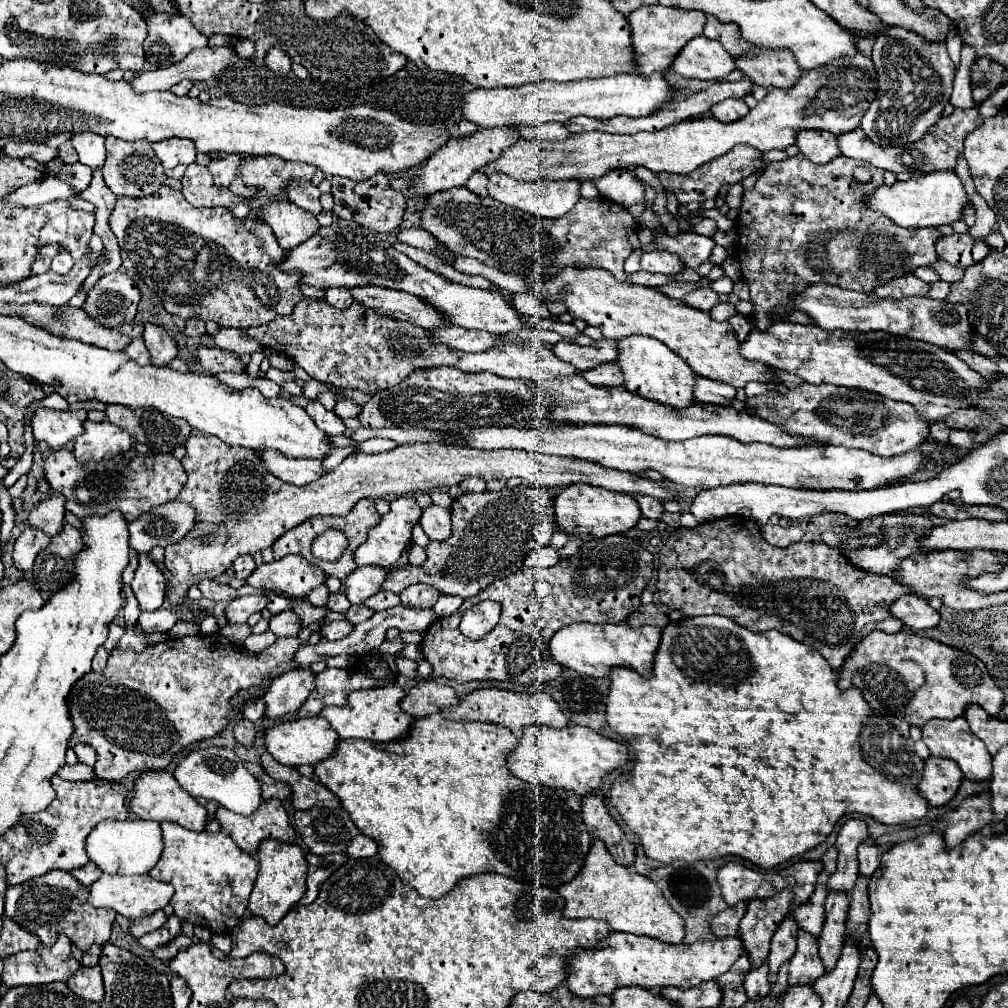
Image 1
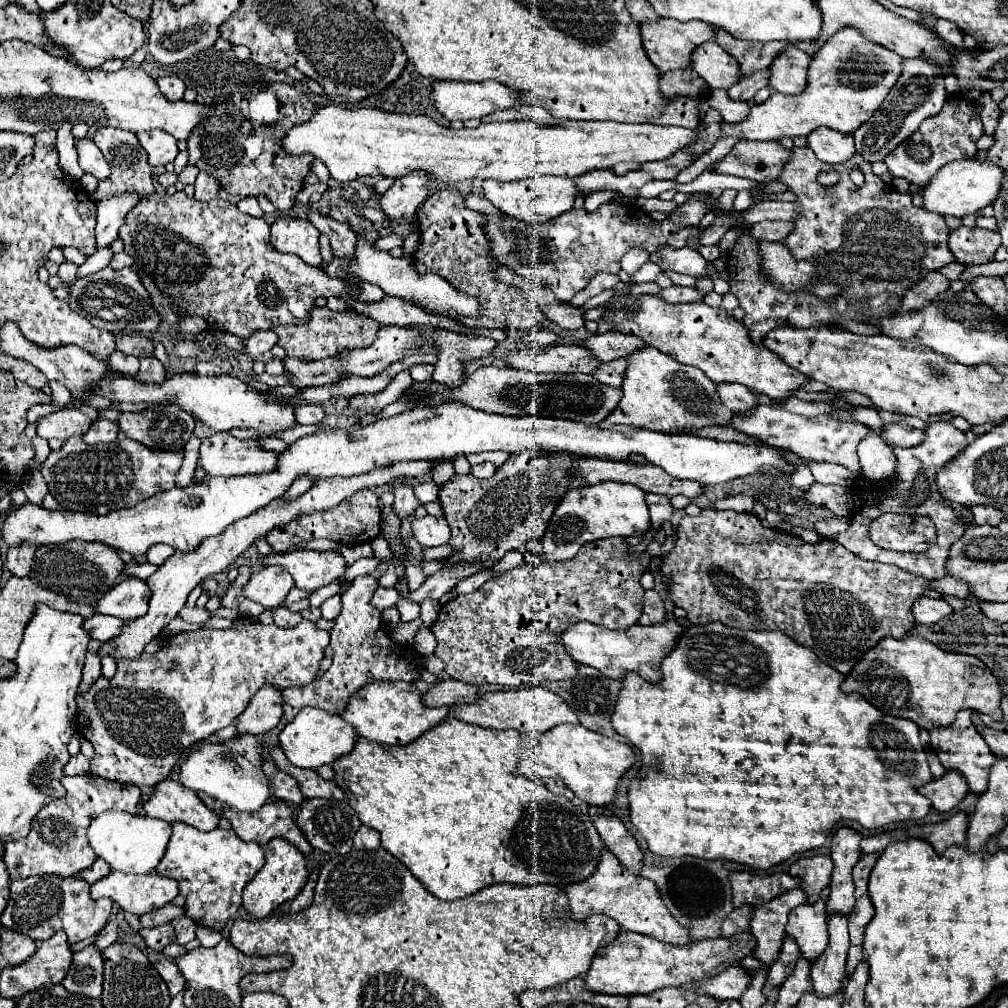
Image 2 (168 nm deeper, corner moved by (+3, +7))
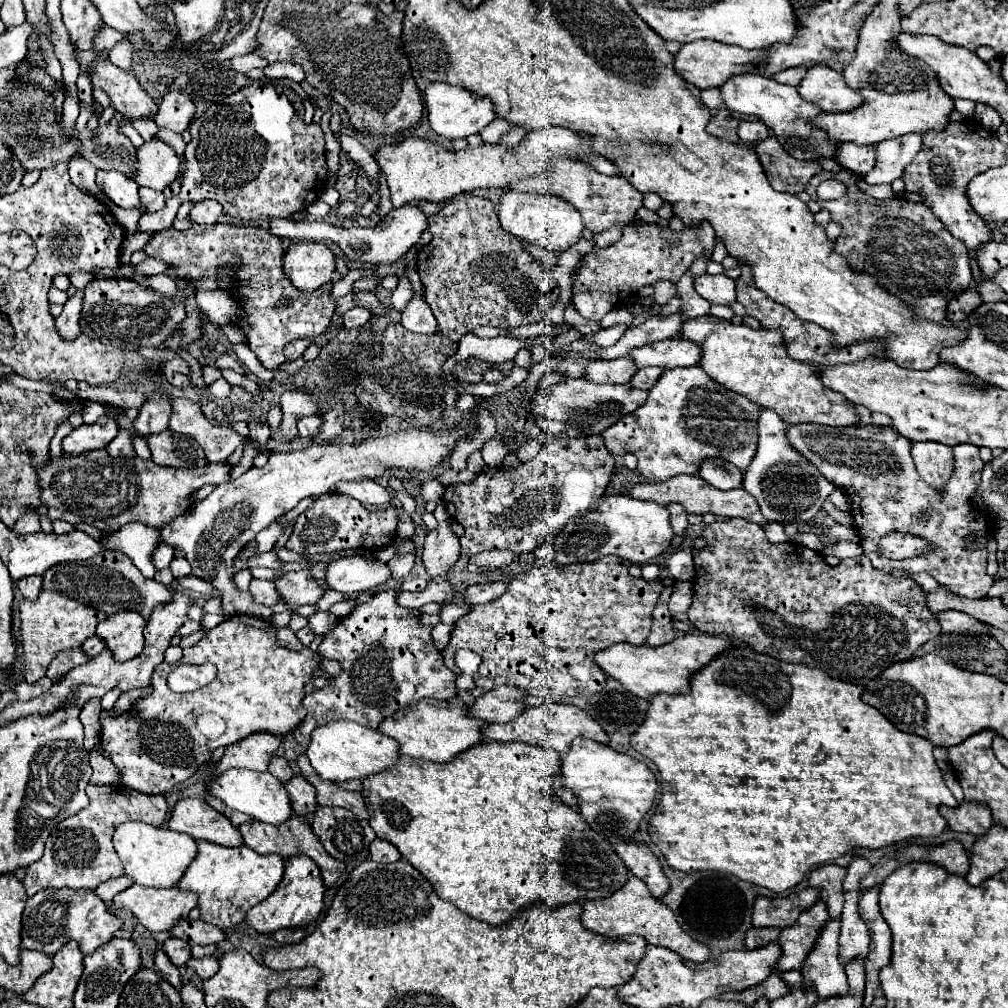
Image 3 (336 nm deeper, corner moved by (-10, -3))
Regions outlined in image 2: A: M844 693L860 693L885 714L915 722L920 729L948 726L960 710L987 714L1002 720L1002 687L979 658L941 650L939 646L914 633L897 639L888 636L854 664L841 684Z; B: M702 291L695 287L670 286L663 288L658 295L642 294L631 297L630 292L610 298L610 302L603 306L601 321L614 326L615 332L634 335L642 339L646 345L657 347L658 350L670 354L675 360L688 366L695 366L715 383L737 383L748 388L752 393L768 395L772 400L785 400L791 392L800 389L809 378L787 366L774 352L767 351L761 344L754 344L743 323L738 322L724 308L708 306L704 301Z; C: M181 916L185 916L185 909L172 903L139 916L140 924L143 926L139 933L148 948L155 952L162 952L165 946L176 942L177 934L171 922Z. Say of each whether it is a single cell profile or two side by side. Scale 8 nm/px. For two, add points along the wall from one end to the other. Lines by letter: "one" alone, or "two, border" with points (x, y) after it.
A: one
B: two, border (657, 295), (669, 303), (702, 302)
C: two, border (170, 923), (156, 925), (142, 927)

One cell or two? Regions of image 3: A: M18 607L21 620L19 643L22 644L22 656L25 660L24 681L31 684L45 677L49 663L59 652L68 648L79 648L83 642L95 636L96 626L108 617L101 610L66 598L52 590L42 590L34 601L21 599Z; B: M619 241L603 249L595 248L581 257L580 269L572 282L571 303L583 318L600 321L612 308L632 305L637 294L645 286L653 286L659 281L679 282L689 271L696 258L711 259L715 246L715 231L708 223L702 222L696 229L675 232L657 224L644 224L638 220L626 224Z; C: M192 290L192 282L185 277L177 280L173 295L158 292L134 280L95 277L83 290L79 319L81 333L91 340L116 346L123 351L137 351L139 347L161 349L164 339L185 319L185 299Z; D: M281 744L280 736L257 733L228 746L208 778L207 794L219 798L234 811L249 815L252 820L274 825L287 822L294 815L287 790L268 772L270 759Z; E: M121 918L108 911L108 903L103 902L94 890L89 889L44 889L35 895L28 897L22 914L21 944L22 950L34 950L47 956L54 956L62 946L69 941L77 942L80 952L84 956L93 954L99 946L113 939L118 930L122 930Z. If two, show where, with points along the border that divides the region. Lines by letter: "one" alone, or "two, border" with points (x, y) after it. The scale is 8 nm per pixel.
A: one
B: one
C: one
D: two, border (267, 771), (254, 771), (242, 767), (229, 768), (208, 782)
E: one

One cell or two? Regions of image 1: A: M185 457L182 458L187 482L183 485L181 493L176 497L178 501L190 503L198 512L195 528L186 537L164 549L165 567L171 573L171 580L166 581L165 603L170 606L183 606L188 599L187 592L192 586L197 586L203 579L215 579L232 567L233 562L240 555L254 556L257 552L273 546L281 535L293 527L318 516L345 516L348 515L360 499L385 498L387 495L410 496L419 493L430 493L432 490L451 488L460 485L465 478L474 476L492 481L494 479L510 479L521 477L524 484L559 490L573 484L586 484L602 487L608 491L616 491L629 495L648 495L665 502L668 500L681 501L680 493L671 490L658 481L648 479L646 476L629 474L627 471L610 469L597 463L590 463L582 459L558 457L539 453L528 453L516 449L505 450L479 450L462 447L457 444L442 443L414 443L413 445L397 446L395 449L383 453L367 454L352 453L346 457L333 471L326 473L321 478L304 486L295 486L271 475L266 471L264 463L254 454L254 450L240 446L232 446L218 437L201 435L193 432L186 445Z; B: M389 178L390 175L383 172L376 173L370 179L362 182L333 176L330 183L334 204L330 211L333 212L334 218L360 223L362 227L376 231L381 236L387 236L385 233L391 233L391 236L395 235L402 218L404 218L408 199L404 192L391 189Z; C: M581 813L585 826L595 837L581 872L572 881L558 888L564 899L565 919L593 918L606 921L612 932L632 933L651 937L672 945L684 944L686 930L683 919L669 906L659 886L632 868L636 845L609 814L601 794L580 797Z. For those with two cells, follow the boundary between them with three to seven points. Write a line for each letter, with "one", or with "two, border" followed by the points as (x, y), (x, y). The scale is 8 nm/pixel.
A: one
B: one
C: two, border (595, 839), (598, 838), (604, 844), (614, 860), (631, 867)

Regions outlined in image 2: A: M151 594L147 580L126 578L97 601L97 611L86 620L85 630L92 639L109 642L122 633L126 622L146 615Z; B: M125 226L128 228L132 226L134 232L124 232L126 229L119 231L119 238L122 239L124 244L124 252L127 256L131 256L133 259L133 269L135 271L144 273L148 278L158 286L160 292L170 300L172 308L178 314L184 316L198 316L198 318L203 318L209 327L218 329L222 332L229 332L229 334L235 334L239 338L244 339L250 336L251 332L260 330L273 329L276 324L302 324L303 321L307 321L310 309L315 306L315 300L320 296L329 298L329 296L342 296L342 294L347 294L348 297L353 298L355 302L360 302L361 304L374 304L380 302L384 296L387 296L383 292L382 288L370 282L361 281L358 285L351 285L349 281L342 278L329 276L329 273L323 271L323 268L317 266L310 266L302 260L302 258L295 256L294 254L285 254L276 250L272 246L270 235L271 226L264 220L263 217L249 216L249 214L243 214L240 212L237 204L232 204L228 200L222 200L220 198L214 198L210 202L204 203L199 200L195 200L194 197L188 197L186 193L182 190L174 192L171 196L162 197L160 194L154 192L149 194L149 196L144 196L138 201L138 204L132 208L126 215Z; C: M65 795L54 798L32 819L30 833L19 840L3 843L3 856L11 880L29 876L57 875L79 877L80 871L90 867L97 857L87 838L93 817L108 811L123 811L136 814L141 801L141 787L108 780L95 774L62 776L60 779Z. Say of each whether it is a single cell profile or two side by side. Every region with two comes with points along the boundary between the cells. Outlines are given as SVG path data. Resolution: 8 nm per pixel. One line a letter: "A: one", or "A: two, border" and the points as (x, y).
A: two, border (97, 612), (117, 615), (125, 622)
B: one
C: one

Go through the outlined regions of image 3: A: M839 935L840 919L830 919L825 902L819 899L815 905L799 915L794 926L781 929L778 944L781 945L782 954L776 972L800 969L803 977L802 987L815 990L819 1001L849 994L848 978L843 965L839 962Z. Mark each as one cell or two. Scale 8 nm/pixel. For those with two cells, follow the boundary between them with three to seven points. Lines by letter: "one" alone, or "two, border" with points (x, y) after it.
A: two, border (830, 919), (822, 927), (814, 946), (806, 955), (800, 968)

